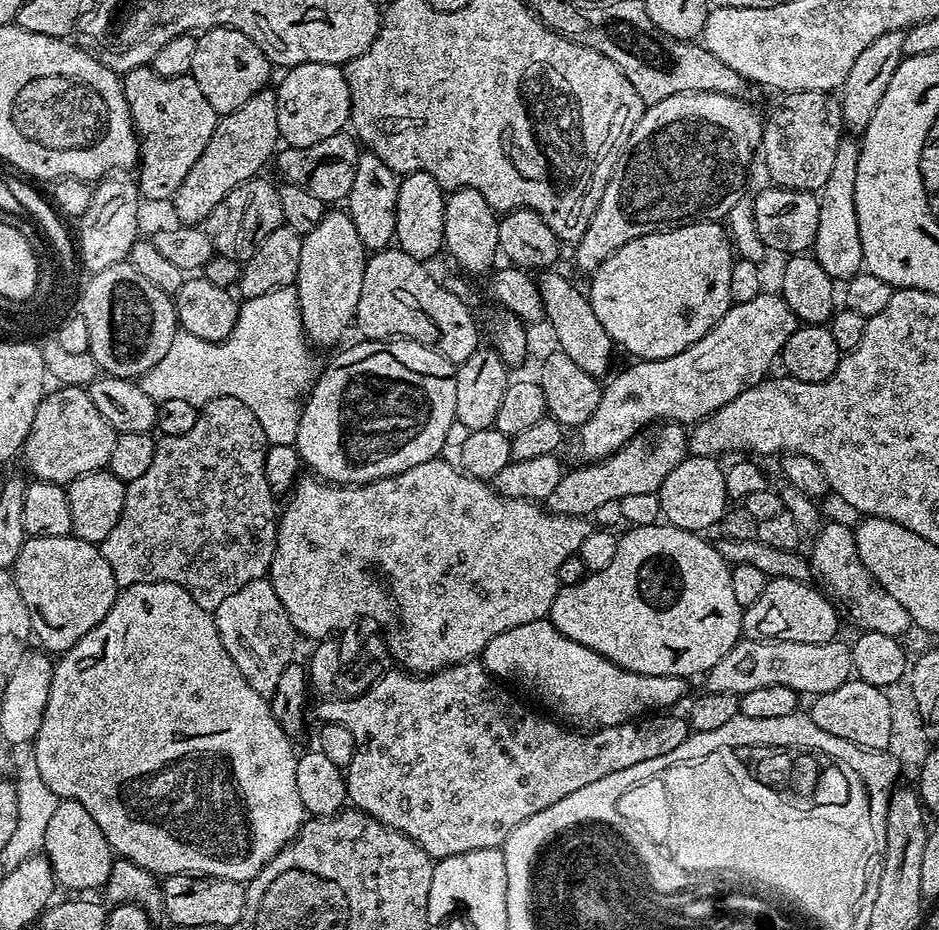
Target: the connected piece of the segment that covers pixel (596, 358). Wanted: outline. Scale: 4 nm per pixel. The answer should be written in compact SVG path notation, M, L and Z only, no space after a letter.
M544 270L538 276L544 320L552 327L552 336L556 339L555 347L564 352L566 358L571 358L581 370L586 370L586 374L597 378L607 377L614 351L612 339L606 335L602 322L598 322L598 314L594 314L594 306L587 295L581 289L579 292L562 273L556 271Z

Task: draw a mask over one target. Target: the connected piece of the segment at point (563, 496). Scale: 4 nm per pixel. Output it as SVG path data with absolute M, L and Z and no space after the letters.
M653 422L647 428L631 436L624 447L604 460L585 463L585 468L565 471L562 482L550 494L546 507L559 516L591 517L598 506L627 498L630 494L659 493L666 474L678 466L690 452L690 436L685 425L671 422Z

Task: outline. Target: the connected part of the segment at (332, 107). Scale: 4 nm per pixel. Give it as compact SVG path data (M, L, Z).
M306 62L283 73L280 85L274 88L276 105L278 106L278 130L281 141L290 148L309 148L334 134L345 131L349 127L352 115L350 102L350 86L344 77L343 67L339 64L323 64L322 62Z

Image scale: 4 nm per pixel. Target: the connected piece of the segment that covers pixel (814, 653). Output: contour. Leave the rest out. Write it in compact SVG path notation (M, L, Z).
M741 638L733 648L728 651L726 658L722 658L722 662L718 662L718 666L714 666L703 677L702 683L707 691L721 692L722 694L734 694L735 696L742 697L746 695L750 690L759 690L762 686L790 686L790 690L794 690L797 694L808 695L808 698L815 698L826 694L830 690L838 690L838 686L842 686L848 680L853 679L854 673L852 670L852 650L847 643L843 644L843 639L837 638L830 642L822 642L821 644L815 644L814 642L782 642L781 640L750 640L747 638Z

